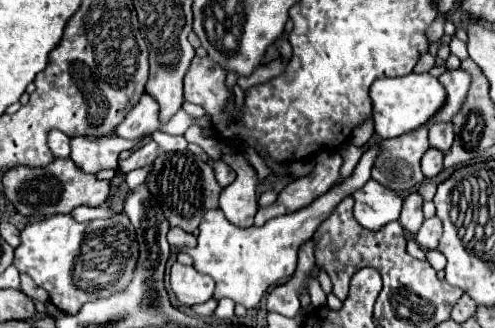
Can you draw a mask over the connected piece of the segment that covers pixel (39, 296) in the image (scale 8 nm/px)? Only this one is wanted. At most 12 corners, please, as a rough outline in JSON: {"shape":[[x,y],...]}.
{"shape":[[20,276],[20,290],[24,294],[48,304],[46,292],[30,280],[30,276]]}

